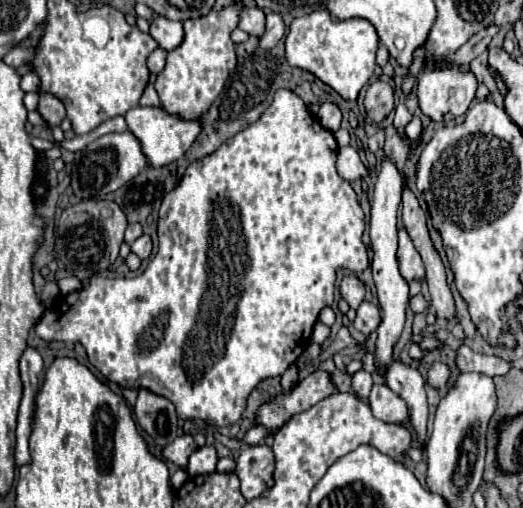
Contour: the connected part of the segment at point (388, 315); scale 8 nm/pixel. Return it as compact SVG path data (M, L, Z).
M386 160L382 164L382 170L374 186L374 204L372 204L372 216L370 216L370 244L374 250L372 274L374 274L380 312L382 312L382 322L378 326L378 340L376 340L376 364L380 366L380 372L384 372L384 368L392 362L392 348L404 328L404 310L410 300L408 282L400 276L398 262L396 262L396 248L398 248L396 210L400 204L400 194L402 194L402 178L398 174L398 168L390 160Z

